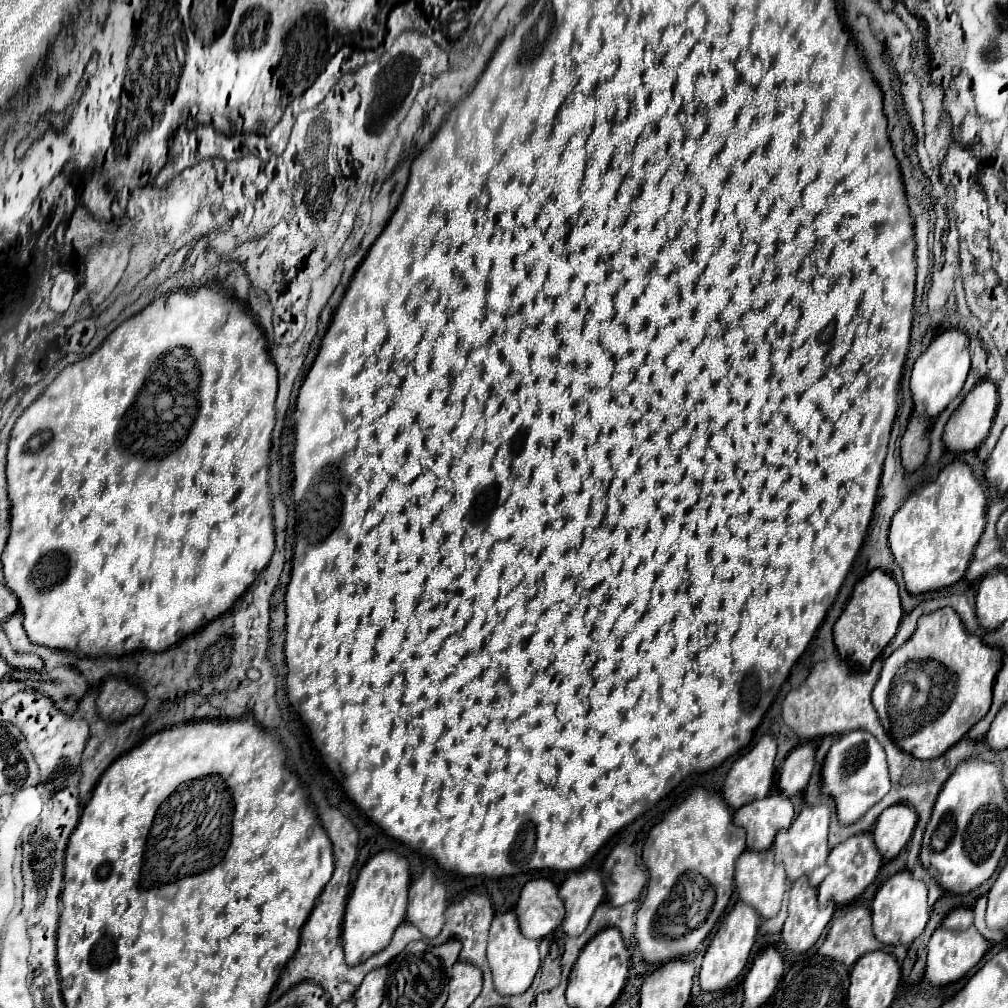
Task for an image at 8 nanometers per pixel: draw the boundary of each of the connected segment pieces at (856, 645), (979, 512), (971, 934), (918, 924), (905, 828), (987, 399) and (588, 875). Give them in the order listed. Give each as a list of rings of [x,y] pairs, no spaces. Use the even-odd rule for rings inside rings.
[[[873,570],[861,582],[857,582],[847,608],[835,622],[833,642],[841,660],[853,662],[863,670],[869,670],[873,660],[883,652],[883,648],[895,636],[901,618],[903,618],[903,608],[901,608],[899,588],[895,580],[887,572]]]
[[[957,460],[945,466],[935,482],[927,482],[921,490],[911,494],[903,502],[903,506],[897,510],[889,530],[889,546],[895,556],[895,562],[899,564],[903,572],[909,594],[923,594],[923,592],[947,588],[963,578],[971,562],[973,550],[985,528],[985,510],[987,510],[985,490],[987,490],[987,484],[975,480],[971,468]]]
[[[957,908],[945,916],[941,926],[929,938],[925,976],[933,986],[945,986],[961,980],[987,952],[989,942],[977,932],[977,928],[971,928],[971,926],[973,926],[973,910]]]
[[[903,870],[889,878],[873,898],[873,934],[883,944],[901,944],[909,946],[923,930],[929,920],[927,906],[927,886],[921,880],[915,880],[911,872]]]
[[[895,804],[879,816],[873,828],[873,842],[885,860],[893,860],[907,846],[915,822],[917,812],[907,804]]]
[[[989,380],[975,384],[945,426],[943,442],[949,452],[973,452],[987,438],[995,418],[995,386]]]
[[[599,870],[575,872],[561,884],[559,896],[567,908],[561,928],[567,936],[579,936],[587,928],[595,908],[603,902],[603,874]]]

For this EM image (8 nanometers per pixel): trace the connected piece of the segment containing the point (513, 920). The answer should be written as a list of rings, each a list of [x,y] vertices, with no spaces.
[[[511,912],[497,914],[491,922],[489,932],[489,946],[487,946],[487,960],[493,974],[493,986],[501,996],[519,996],[529,990],[535,980],[535,974],[541,966],[541,956],[537,950],[537,940],[525,938],[521,930],[517,930],[517,916]]]

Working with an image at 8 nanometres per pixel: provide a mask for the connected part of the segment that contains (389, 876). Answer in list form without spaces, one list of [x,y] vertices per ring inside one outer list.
[[[383,850],[375,854],[359,872],[359,878],[353,886],[353,892],[347,900],[341,944],[345,950],[345,962],[349,966],[359,966],[369,956],[381,952],[389,946],[397,926],[405,920],[407,910],[407,890],[409,890],[409,864],[405,858],[391,850]]]

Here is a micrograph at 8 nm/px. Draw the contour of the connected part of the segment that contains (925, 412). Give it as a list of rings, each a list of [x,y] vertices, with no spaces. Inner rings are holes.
[[[959,330],[941,332],[929,344],[927,352],[923,352],[913,364],[911,394],[913,394],[913,402],[915,402],[915,410],[913,410],[915,416],[925,418],[925,420],[937,418],[949,406],[949,402],[961,392],[961,388],[967,380],[969,368],[971,368],[971,356],[969,356],[967,336]]]

